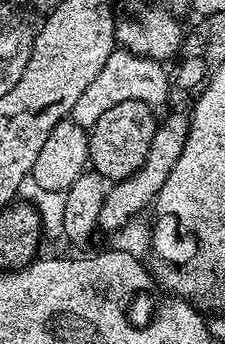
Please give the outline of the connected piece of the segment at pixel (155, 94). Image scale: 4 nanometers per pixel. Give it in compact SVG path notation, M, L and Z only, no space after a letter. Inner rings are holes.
M117 49L112 56L102 65L102 73L90 81L89 87L82 92L82 97L72 107L70 118L79 127L91 129L113 105L121 101L142 101L149 103L153 109L160 109L160 106L170 99L170 75L164 72L165 64L159 59L147 59L145 55L136 55L132 51Z

